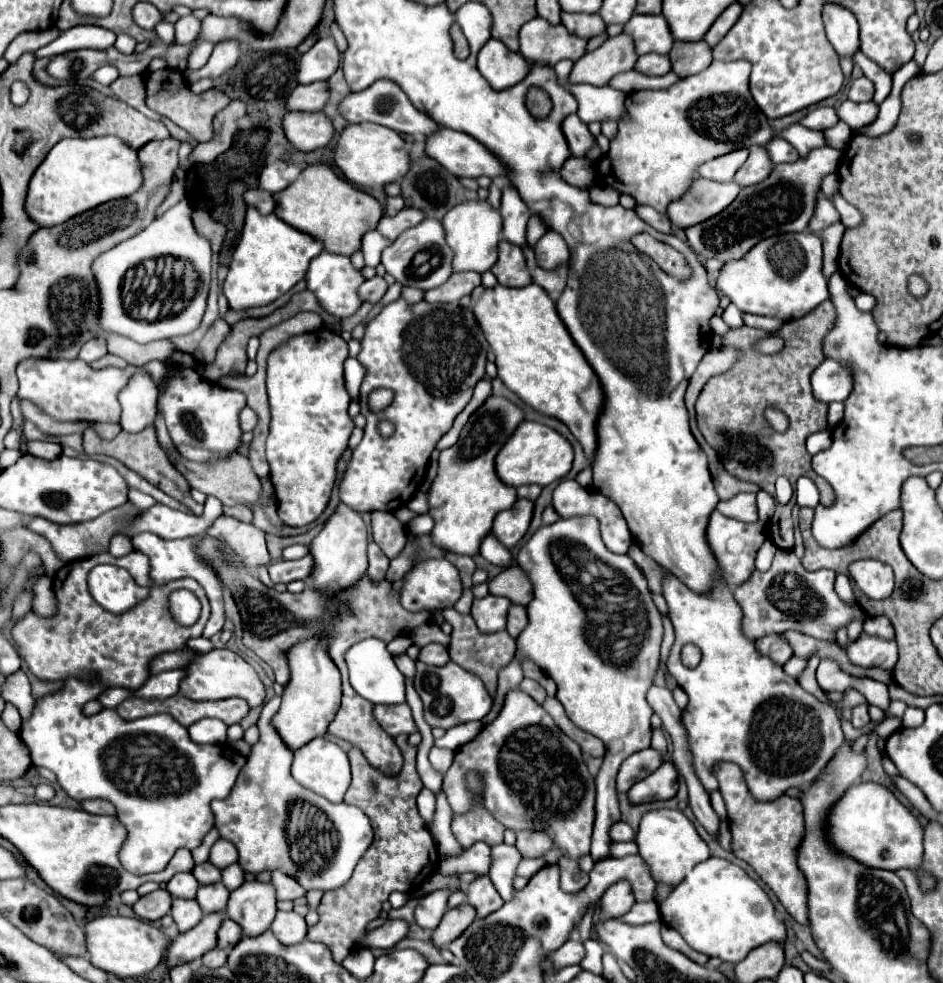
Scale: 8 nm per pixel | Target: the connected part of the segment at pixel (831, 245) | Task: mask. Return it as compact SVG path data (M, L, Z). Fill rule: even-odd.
M834 222L820 232L820 238L824 244L824 276L826 276L826 280L838 270L838 248L840 248L842 234L844 234L842 222Z

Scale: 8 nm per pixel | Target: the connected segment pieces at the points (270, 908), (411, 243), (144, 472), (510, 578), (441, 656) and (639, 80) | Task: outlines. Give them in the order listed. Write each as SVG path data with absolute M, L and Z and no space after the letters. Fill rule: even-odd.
M244 882L230 894L226 916L240 924L244 936L258 936L270 928L276 916L274 886L262 882Z
M422 220L418 226L414 228L408 228L406 232L402 232L388 248L384 248L382 252L382 264L386 268L388 274L394 276L394 280L402 286L412 286L412 288L420 288L420 290L430 290L430 288L438 288L440 284L444 284L448 278L450 278L450 260L452 260L452 252L450 248L446 246L446 240L444 240L444 232L442 232L442 224L438 220ZM422 250L434 250L436 256L438 256L438 262L434 262L430 266L430 272L426 274L420 274L418 268L412 264L414 256Z
M154 426L138 432L138 434L130 434L126 430L122 430L114 440L106 442L106 440L100 440L94 432L94 428L88 428L84 432L84 452L88 456L92 454L106 454L106 456L112 456L116 460L120 460L126 468L130 468L132 472L140 474L144 480L148 480L150 484L154 484L156 488L160 488L162 492L166 492L168 496L180 500L182 504L186 504L194 514L202 514L202 506L198 506L196 500L192 500L190 496L190 484L184 480L184 476L174 468L174 464L168 460L166 452L158 446L158 440L156 440L156 434L154 434Z
M518 566L506 568L498 576L494 576L488 582L488 590L490 590L490 594L504 596L512 604L520 604L520 606L526 606L532 600L530 582L526 580L526 576L522 576L522 570Z
M428 644L428 646L420 648L418 660L424 664L430 664L430 666L444 666L450 662L448 648L442 644Z
M630 70L630 72L622 72L618 76L614 76L614 80L610 80L610 86L612 88L618 88L622 92L634 92L634 90L650 90L650 88L668 88L670 84L674 84L678 80L678 76L674 72L666 74L666 76L646 76L646 74L640 74L636 70Z

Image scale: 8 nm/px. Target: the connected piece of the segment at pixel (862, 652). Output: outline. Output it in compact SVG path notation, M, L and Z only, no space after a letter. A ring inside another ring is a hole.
M860 636L856 642L852 642L848 648L848 658L852 664L860 668L882 668L892 670L898 662L898 648L894 640L882 640L876 636Z

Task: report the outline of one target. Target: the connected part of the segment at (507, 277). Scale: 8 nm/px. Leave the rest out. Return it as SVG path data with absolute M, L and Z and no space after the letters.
M502 240L498 244L498 262L492 266L492 274L504 286L526 286L530 284L530 274L522 248Z

